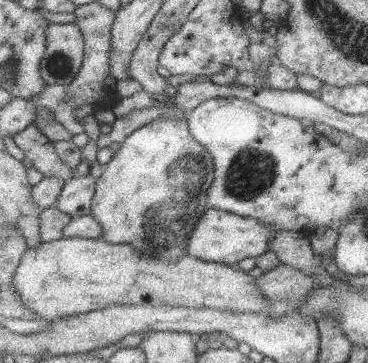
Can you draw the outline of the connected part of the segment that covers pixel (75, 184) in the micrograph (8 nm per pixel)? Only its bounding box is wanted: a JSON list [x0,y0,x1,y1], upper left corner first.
[57,175,97,217]

